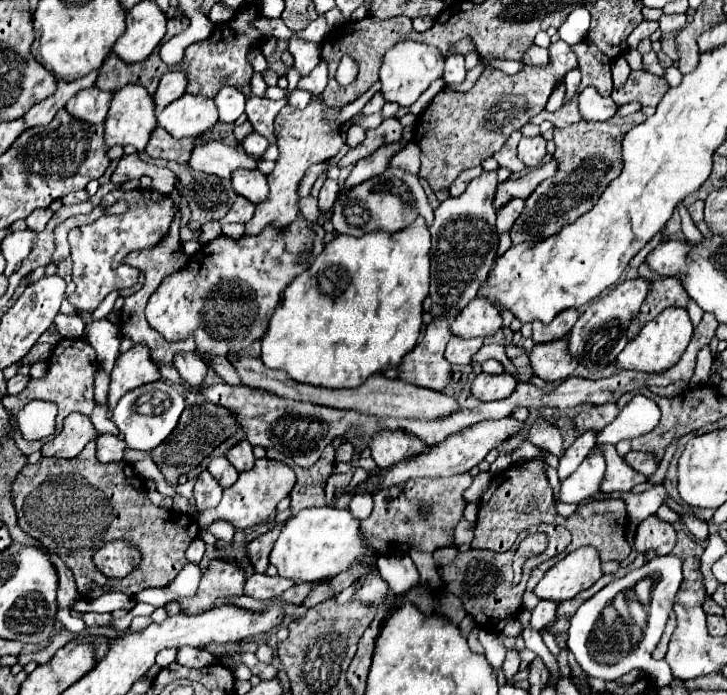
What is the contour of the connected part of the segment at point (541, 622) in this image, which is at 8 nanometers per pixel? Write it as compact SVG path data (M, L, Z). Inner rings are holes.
M540 601L540 603L536 605L536 609L532 611L530 623L532 623L532 627L534 627L536 631L540 631L540 629L544 629L544 625L548 625L548 623L554 619L554 615L556 615L556 603Z

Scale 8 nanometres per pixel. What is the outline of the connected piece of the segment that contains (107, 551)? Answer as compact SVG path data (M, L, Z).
M116 539L100 547L92 559L96 569L102 571L102 575L122 579L128 575L130 569L136 569L136 565L140 563L140 551L128 541Z

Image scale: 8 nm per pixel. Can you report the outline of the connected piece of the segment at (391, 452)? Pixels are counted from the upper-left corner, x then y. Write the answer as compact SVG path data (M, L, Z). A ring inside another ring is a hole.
M382 431L372 439L370 451L378 469L390 469L396 463L408 461L416 455L424 453L424 445L414 435L406 435L404 431Z

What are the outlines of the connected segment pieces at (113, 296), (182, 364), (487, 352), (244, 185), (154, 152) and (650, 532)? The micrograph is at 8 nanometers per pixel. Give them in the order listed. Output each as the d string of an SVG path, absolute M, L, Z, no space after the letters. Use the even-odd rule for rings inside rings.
M120 290L110 292L98 308L91 314L91 320L105 318L111 312L115 300L120 296Z
M182 353L174 355L174 367L178 369L180 377L188 381L192 387L200 389L204 385L204 377L208 371L208 365L196 355L196 353Z
M482 345L482 349L474 355L474 361L478 361L478 363L484 363L484 361L488 361L488 359L496 359L496 361L500 361L504 366L505 371L512 374L517 380L517 383L520 382L517 368L507 357L504 345Z
M238 169L232 175L232 185L240 197L248 199L254 205L262 203L262 199L266 199L268 195L268 181L266 181L266 175L260 171Z
M158 127L146 145L146 153L154 159L168 159L178 161L180 165L188 165L196 141L198 139L174 139L168 131Z
M652 515L638 525L632 551L640 555L654 551L660 557L660 555L668 555L674 549L674 545L676 545L674 527L666 521L660 521L656 515Z

